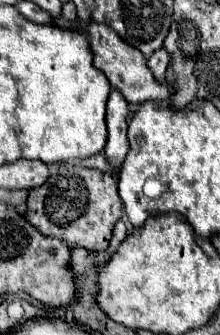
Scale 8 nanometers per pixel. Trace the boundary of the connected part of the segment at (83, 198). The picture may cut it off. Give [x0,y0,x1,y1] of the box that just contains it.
[28,163,124,251]

